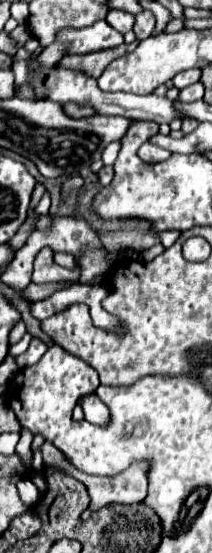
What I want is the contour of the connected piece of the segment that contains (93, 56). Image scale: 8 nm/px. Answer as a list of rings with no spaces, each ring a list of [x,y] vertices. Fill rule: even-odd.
[[[137,41],[131,43],[131,45],[119,45],[119,47],[113,47],[113,49],[103,49],[103,51],[95,51],[95,53],[89,53],[89,55],[65,55],[61,61],[59,61],[59,67],[69,67],[69,69],[79,69],[83,71],[85,75],[89,77],[95,77],[99,79],[99,75],[103,73],[103,69],[117,57],[123,57],[125,53],[133,51],[137,47]]]

